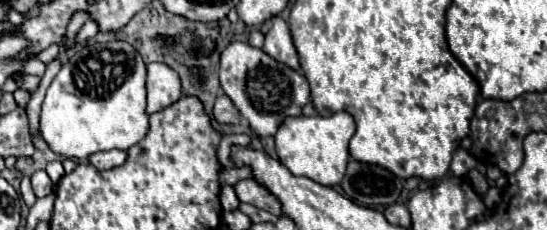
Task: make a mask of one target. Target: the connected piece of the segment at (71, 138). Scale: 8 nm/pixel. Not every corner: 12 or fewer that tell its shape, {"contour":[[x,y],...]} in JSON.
{"contour":[[120,40],[52,80],[40,134],[86,160],[148,132],[146,66]]}

